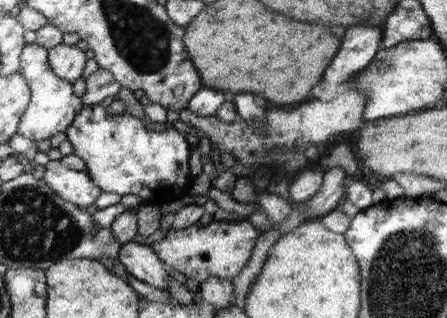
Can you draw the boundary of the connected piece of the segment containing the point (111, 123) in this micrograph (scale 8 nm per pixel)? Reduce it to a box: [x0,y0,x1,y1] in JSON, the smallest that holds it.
[65,104,191,207]

